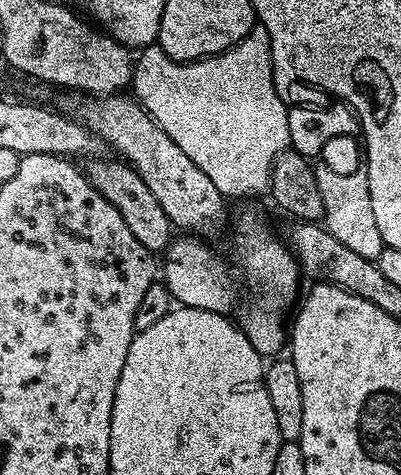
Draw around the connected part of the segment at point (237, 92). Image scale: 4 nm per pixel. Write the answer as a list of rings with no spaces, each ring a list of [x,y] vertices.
[[[256,23],[240,42],[220,56],[206,56],[204,60],[174,60],[159,48],[158,43],[148,44],[134,57],[131,69],[130,91],[134,99],[177,142],[177,147],[217,186],[225,198],[231,196],[259,196],[271,187],[273,162],[282,152],[288,151],[288,105],[279,97],[280,85],[275,79],[275,58],[271,54],[269,30]]]

